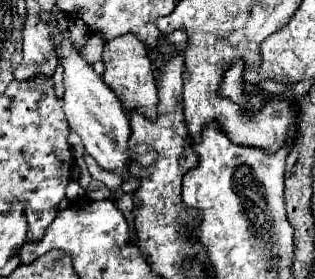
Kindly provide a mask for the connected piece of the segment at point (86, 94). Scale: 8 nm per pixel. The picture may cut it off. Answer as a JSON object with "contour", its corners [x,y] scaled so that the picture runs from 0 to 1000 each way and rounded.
{"contour":[[[152,79],[165,115],[165,158],[190,194],[190,229],[203,244],[203,409],[229,473],[260,495],[273,545],[324,595],[330,609],[362,609],[381,631],[400,624],[406,581],[406,495],[413,495],[413,437],[394,409],[387,366],[362,344],[362,330],[330,301],[330,287],[298,258],[298,244],[267,215],[267,201],[241,179],[222,143],[216,108],[190,108],[184,79]]]}

